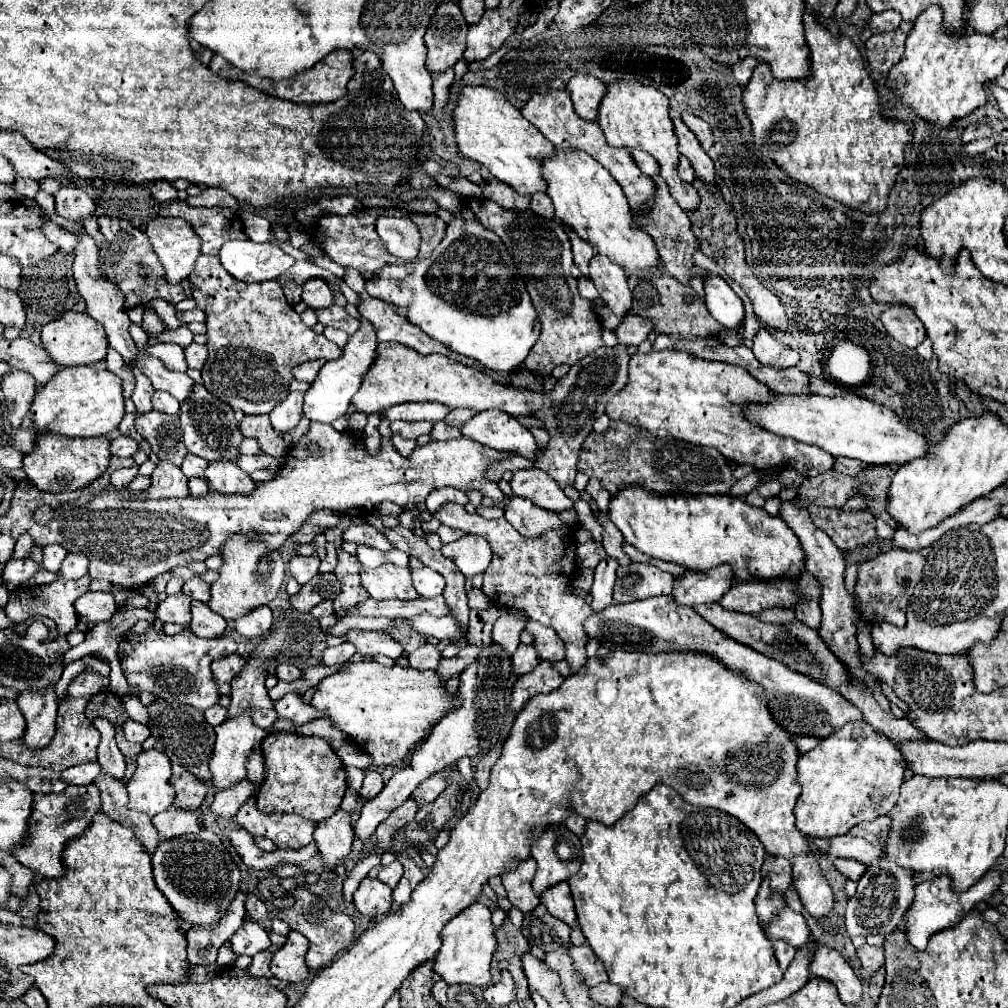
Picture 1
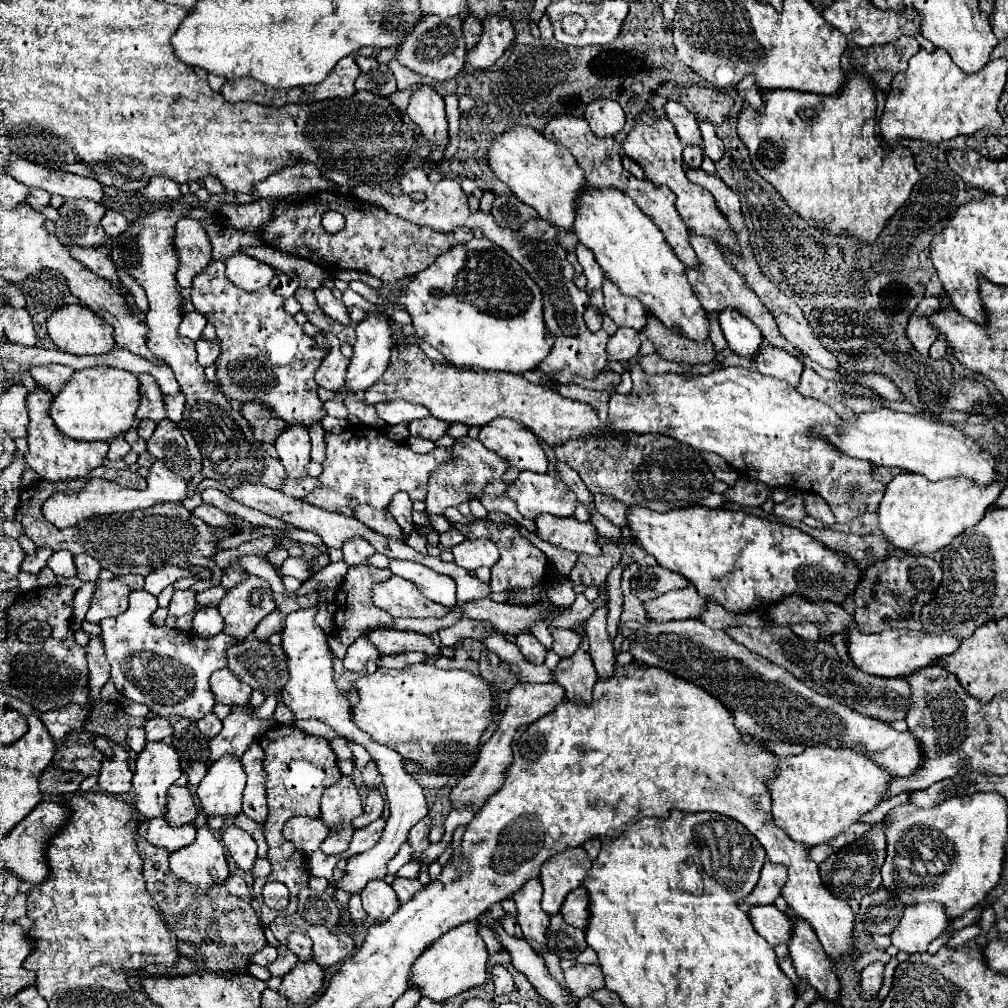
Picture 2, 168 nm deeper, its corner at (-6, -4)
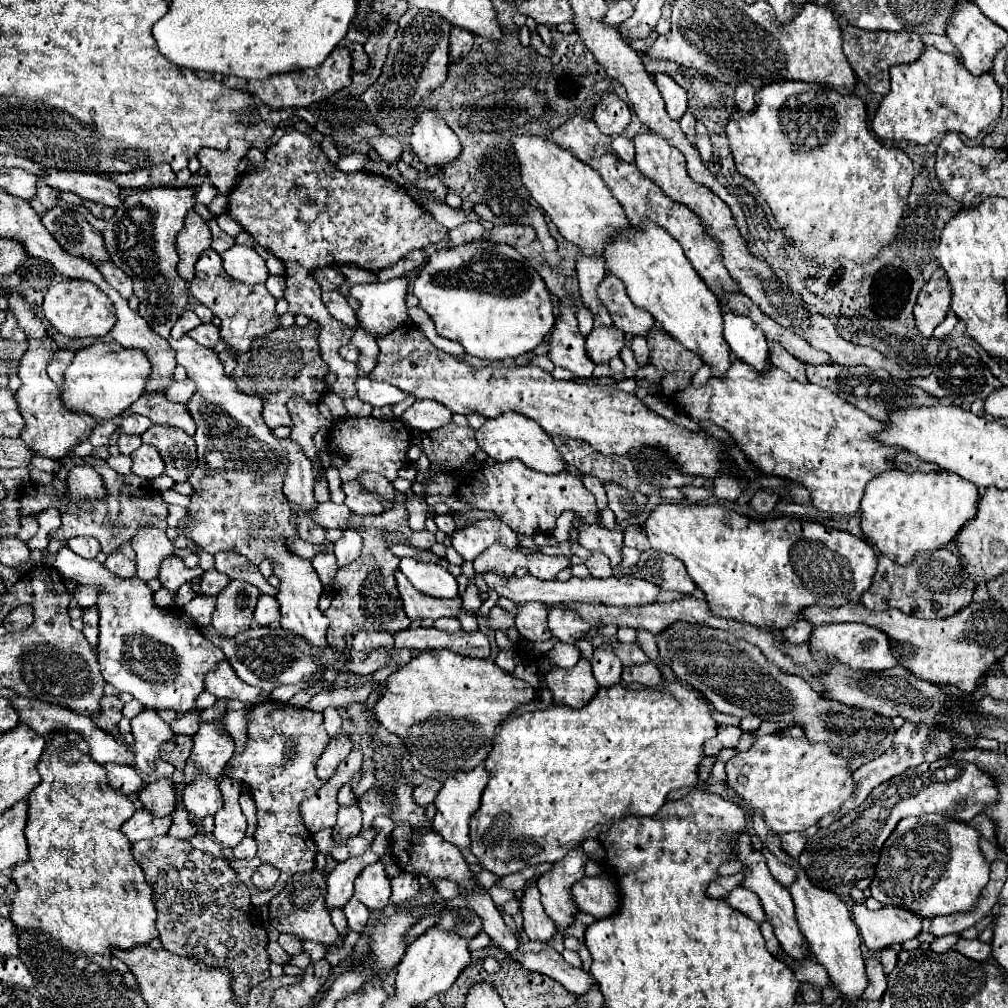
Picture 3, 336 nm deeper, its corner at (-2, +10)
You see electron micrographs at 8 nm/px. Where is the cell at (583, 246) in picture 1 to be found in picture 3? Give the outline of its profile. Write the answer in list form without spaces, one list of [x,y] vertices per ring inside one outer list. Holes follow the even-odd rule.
[[[578,252],[576,272],[578,272],[578,280],[580,280],[582,302],[584,302],[584,306],[588,306],[592,310],[596,326],[612,326],[612,318],[610,318],[608,310],[604,308],[604,304],[600,302],[600,298],[596,294],[596,286],[606,276],[604,258],[602,256],[586,256],[586,254]]]

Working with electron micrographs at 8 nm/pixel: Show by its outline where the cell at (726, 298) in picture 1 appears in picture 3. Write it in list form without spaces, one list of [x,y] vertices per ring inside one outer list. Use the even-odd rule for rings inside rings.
[[[724,312],[724,338],[738,358],[752,364],[756,370],[768,368],[766,338],[762,330],[750,322],[750,318],[734,312]]]

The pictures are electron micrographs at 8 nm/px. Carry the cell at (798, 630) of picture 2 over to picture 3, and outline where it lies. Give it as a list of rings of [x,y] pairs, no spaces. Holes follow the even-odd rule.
[[[796,620],[792,626],[788,626],[784,630],[784,636],[792,642],[792,644],[800,644],[800,642],[808,642],[812,634],[812,626],[806,620]]]

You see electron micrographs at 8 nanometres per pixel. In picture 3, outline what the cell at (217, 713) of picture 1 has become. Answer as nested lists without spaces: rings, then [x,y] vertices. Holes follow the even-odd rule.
[[[186,712],[170,722],[170,728],[176,734],[196,734],[200,728],[200,712]]]

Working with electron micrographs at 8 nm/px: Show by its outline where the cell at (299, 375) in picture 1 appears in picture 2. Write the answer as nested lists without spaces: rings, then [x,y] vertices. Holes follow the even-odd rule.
[[[326,332],[326,338],[330,342],[331,350],[328,356],[322,360],[320,368],[314,374],[314,380],[318,386],[326,388],[326,390],[334,390],[340,392],[340,388],[346,384],[346,370],[350,360],[342,356],[340,352],[340,341],[336,336]]]

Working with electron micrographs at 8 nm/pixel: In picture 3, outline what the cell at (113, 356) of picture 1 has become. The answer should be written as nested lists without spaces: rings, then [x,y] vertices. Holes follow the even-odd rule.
[[[144,392],[138,402],[132,404],[132,412],[150,418],[153,424],[172,426],[194,435],[196,426],[184,404],[170,402],[162,392]]]

